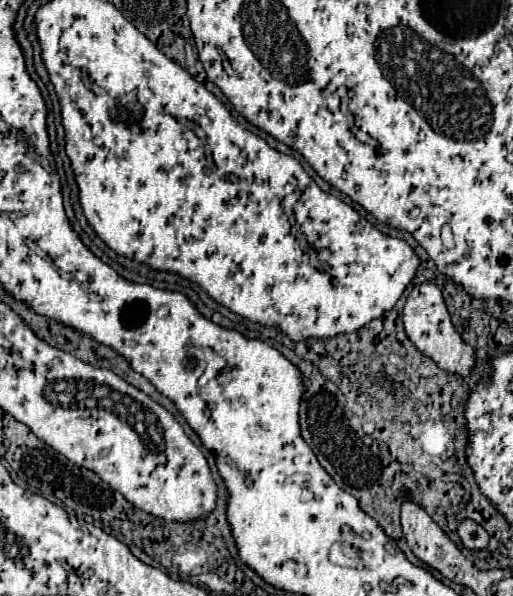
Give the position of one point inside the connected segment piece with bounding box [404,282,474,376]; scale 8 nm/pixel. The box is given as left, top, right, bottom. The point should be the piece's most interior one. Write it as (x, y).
(426, 321)

